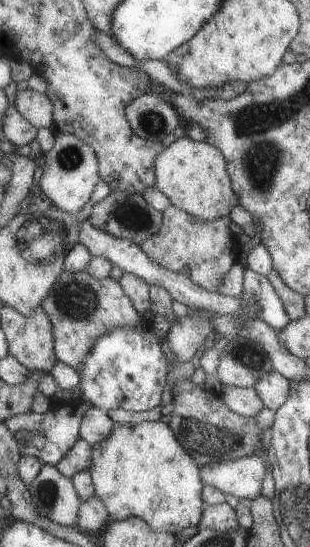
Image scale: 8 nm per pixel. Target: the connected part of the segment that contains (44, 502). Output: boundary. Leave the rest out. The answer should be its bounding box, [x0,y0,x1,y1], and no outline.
[28,465,82,526]

